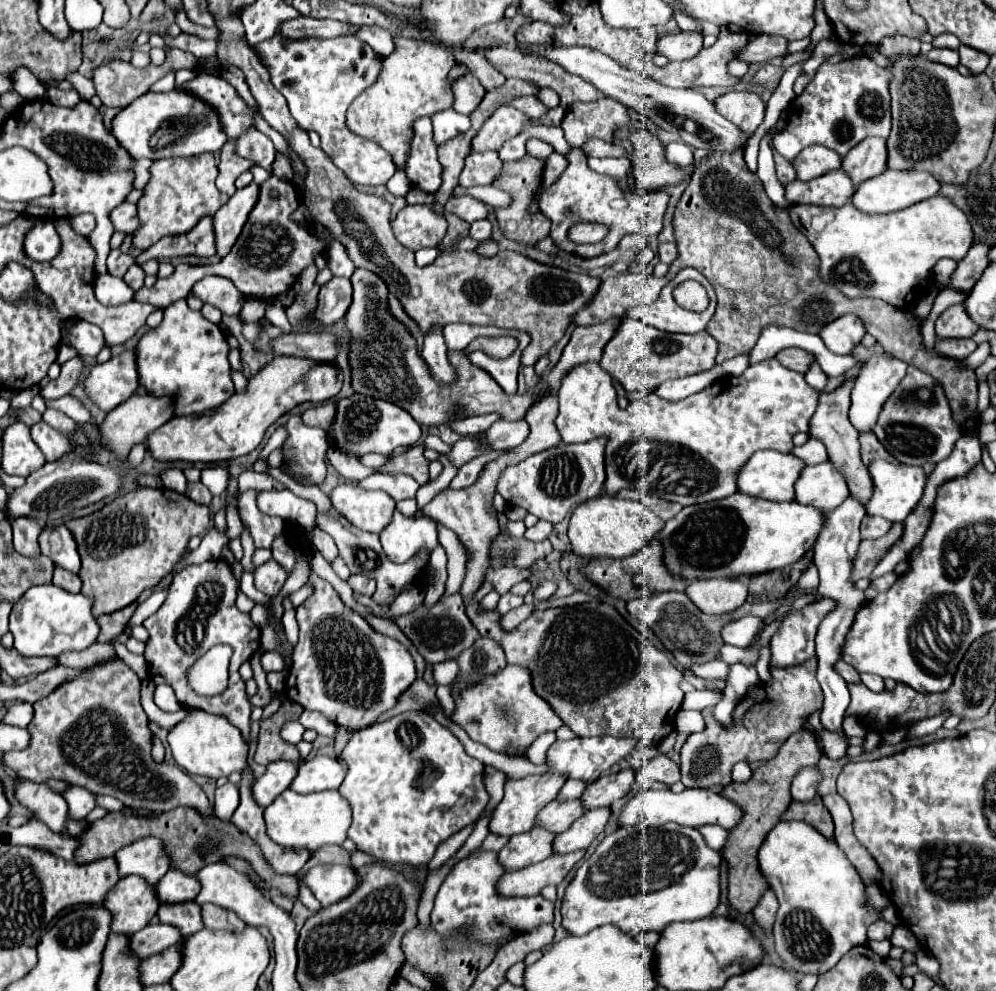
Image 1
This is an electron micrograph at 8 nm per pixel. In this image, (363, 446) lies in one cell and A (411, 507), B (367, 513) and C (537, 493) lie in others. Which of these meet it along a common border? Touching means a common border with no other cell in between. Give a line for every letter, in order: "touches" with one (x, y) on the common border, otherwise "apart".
A: apart
B: apart
C: apart

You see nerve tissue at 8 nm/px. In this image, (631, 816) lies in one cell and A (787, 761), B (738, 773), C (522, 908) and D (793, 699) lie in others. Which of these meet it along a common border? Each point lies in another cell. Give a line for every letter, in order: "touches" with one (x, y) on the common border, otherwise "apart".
A: touches (737, 807)
B: apart
C: apart
D: touches (697, 788)

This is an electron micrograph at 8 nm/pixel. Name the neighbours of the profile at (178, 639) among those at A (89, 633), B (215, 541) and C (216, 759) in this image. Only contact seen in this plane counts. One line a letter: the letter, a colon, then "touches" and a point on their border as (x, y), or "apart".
A: apart
B: touches (197, 563)
C: touches (226, 718)

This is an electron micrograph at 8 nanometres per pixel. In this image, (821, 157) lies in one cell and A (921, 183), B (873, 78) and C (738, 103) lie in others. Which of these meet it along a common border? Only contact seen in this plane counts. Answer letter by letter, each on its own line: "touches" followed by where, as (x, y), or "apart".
A: apart
B: touches (819, 145)
C: apart

